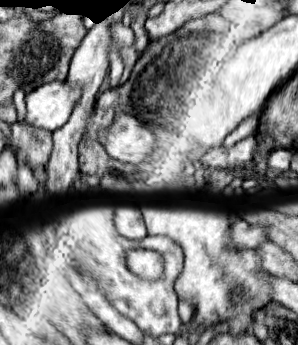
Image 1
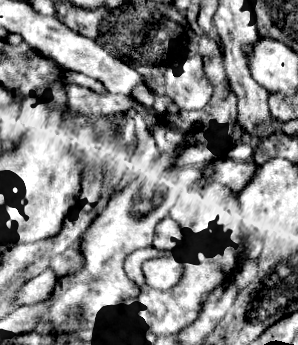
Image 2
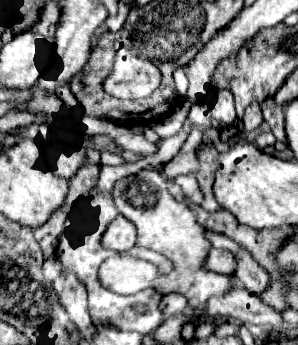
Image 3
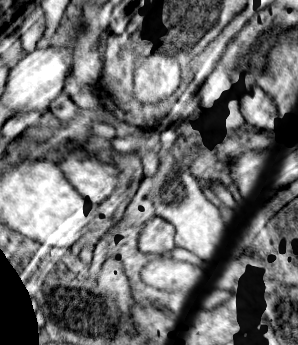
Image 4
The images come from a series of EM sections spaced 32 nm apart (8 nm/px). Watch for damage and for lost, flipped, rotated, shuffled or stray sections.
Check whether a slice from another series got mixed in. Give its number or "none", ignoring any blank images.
none

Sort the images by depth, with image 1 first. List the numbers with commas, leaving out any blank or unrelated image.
1, 2, 3, 4

